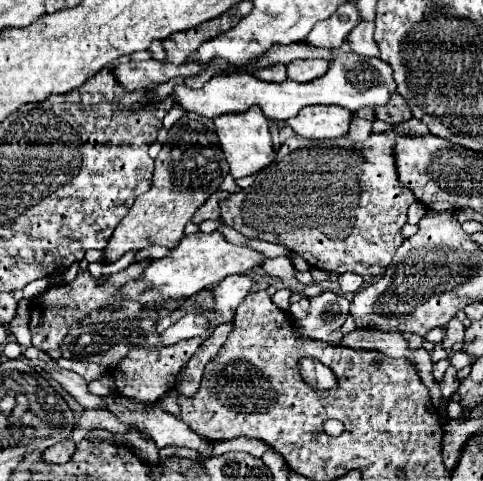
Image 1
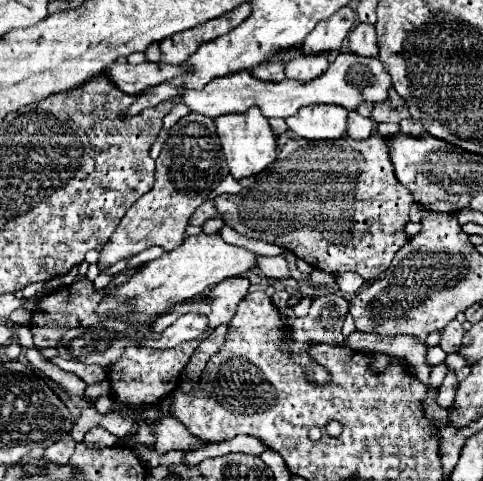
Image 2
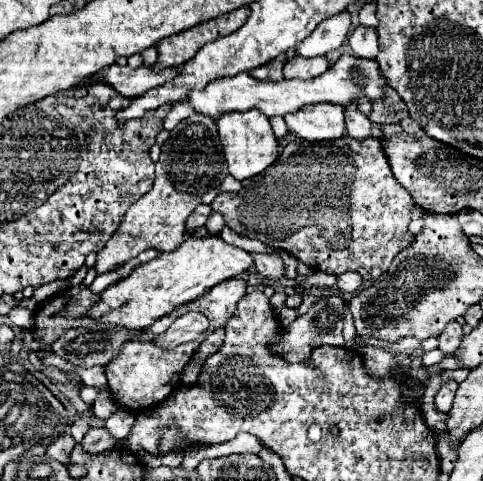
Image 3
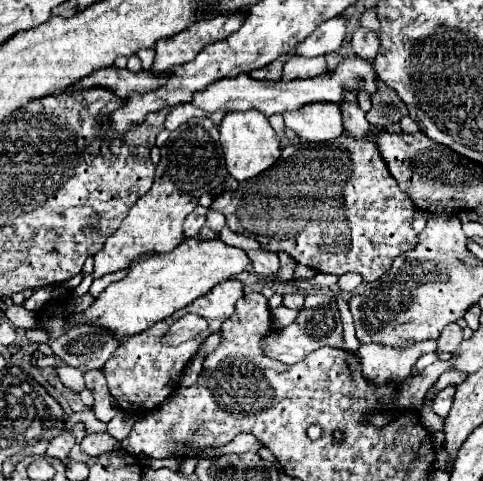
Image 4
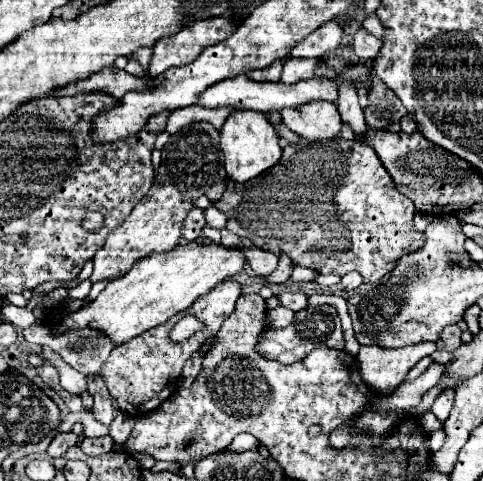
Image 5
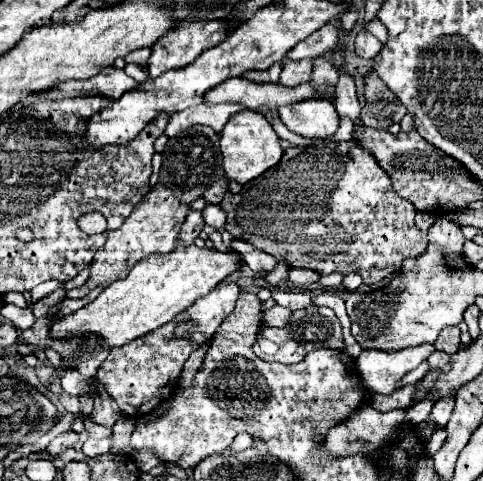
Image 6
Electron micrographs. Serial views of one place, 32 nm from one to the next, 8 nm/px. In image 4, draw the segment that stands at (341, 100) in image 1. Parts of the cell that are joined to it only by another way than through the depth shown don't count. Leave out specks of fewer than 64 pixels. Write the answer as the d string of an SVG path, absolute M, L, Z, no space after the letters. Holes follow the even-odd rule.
M346 56L340 60L340 64L330 70L324 72L324 76L316 76L312 80L278 80L278 82L268 82L268 80L254 80L248 74L240 74L228 80L218 80L216 84L210 84L208 88L204 88L204 92L196 92L196 96L192 96L192 106L204 110L204 112L218 112L218 110L226 110L226 112L234 112L234 110L260 110L264 116L272 116L272 114L284 114L290 110L298 110L304 104L312 104L312 102L344 102L348 92L362 92L366 90L370 96L376 94L380 78L376 76L376 68L370 60L360 60L360 58L352 58Z

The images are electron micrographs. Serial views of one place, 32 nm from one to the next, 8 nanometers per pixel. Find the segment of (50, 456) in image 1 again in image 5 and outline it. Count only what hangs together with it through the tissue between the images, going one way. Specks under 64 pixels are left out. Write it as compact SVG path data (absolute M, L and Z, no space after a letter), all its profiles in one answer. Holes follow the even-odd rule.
M72 432L58 434L58 436L50 442L50 446L48 446L48 456L60 458L60 456L64 456L74 444L76 444L76 434L72 434Z

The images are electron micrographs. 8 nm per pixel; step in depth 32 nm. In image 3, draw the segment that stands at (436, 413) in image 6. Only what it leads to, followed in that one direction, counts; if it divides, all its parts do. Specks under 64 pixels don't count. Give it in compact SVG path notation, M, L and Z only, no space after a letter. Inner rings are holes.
M448 380L446 384L442 384L440 392L436 394L436 408L440 412L448 412L452 408L452 400L454 400L454 394L456 394L456 388L458 388L458 382L456 380Z

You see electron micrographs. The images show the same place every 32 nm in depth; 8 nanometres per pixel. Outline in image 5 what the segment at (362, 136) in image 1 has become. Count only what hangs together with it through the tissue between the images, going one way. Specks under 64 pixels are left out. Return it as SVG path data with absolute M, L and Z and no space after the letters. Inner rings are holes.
M340 84L340 98L336 102L338 112L342 116L342 122L348 124L354 132L356 138L362 138L364 130L368 130L368 124L364 124L364 112L358 104L358 96L356 96L356 88L348 86L348 84Z

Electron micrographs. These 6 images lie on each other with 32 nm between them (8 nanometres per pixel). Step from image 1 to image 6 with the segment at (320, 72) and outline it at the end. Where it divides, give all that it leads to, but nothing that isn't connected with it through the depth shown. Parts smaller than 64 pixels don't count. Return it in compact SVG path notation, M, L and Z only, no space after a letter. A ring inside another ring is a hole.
M286 60L280 74L280 84L296 86L308 82L310 78L312 78L312 60Z

